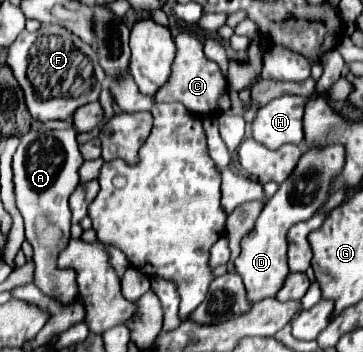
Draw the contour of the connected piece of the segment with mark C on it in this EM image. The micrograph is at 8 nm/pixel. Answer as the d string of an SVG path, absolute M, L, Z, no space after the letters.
M179 33L175 37L176 55L171 67L169 81L157 91L155 101L181 101L191 113L197 115L211 115L219 111L217 99L227 91L227 80L221 75L217 63L209 61L203 52L203 45L191 33Z

